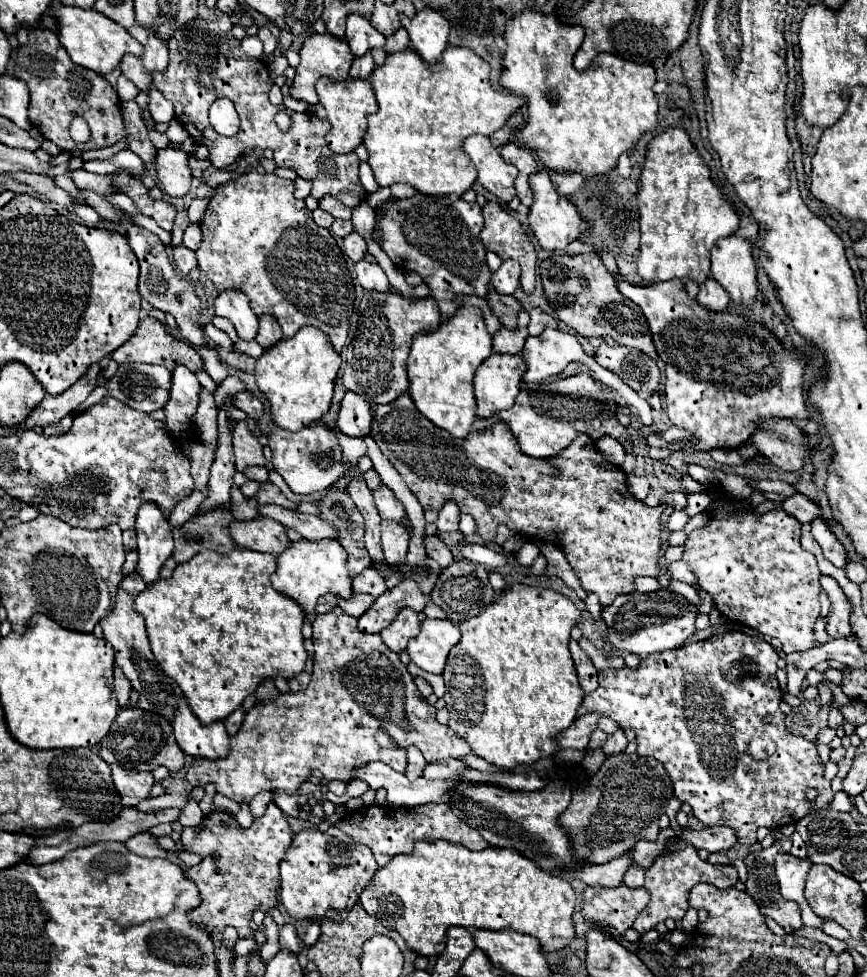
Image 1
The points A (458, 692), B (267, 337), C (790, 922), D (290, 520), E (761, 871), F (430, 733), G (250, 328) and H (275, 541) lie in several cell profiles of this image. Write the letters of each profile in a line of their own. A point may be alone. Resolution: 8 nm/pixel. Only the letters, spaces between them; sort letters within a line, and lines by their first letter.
A
B
C E
D
F
G
H

